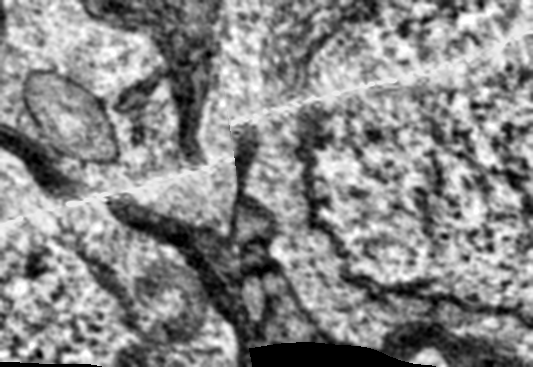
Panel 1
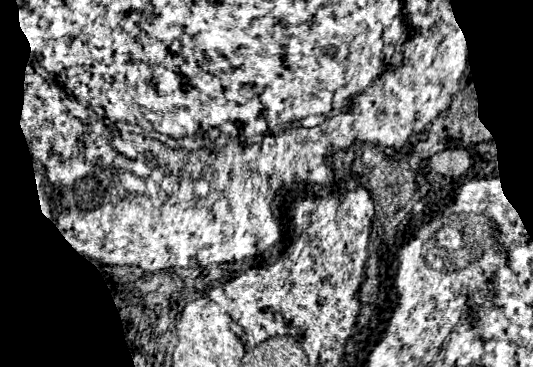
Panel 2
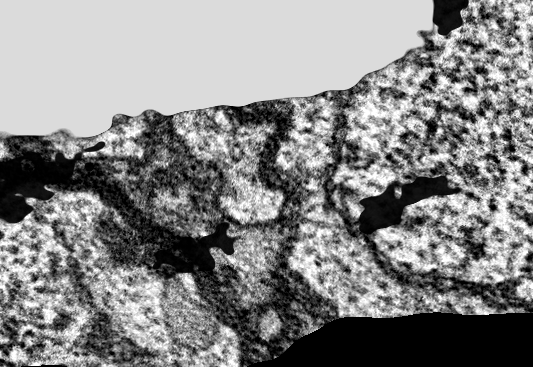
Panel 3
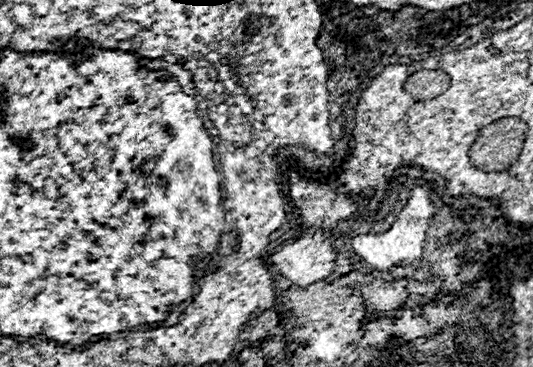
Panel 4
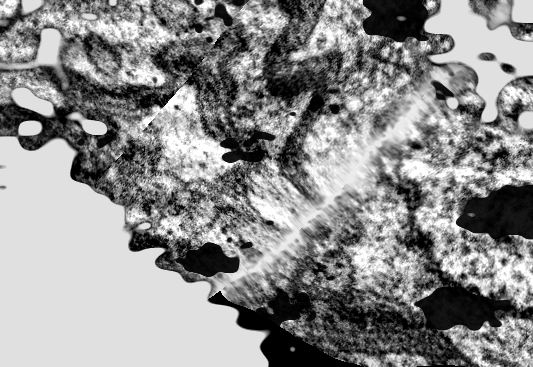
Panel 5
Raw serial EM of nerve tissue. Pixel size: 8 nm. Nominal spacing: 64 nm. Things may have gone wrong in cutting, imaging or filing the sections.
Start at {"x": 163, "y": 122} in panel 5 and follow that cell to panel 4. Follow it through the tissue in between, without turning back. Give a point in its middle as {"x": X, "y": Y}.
{"x": 402, "y": 243}

